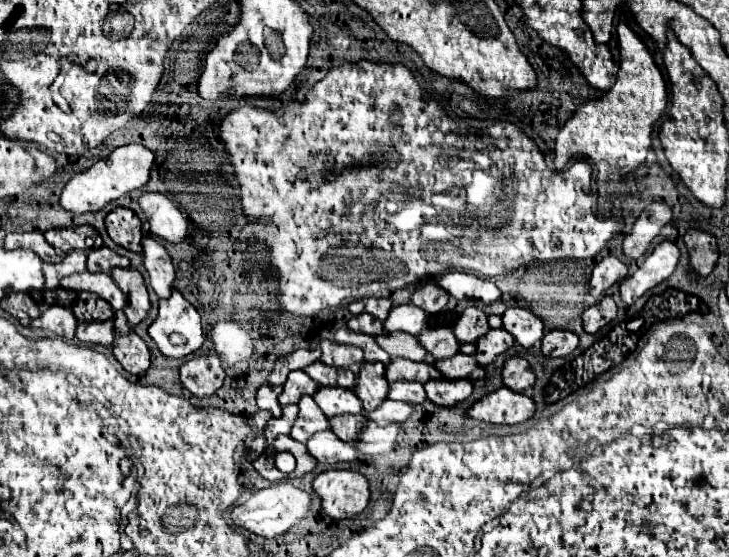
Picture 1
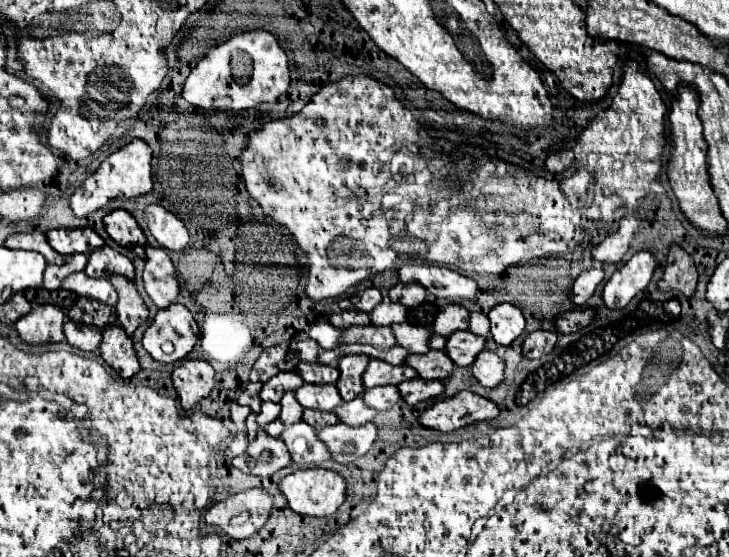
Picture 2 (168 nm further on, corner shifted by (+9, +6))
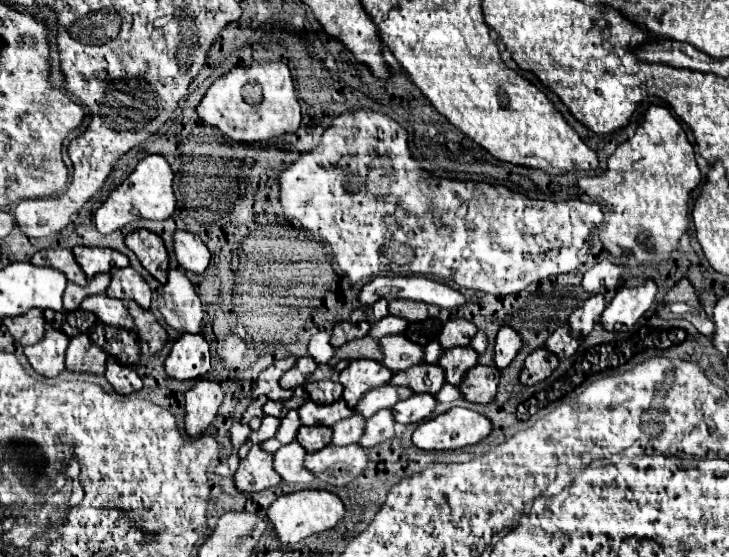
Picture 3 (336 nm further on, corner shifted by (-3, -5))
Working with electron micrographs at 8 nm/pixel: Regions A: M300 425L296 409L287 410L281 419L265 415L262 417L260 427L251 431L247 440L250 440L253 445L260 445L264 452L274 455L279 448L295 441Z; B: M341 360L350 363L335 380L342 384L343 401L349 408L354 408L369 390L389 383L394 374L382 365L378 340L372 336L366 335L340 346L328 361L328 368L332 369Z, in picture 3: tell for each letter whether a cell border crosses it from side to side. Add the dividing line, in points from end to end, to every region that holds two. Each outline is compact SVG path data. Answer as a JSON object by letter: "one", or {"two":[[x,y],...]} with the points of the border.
{"A":{"two":[[281,419],[275,434],[258,444]]},"B":{"two":[[349,361],[360,358],[380,361]]}}

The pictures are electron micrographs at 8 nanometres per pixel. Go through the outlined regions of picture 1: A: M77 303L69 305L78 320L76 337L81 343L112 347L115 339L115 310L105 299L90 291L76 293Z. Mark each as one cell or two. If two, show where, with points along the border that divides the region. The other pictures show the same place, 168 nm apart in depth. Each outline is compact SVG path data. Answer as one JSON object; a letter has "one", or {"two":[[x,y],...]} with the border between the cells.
{"A":{"two":[[113,320],[95,321],[78,322]]}}

